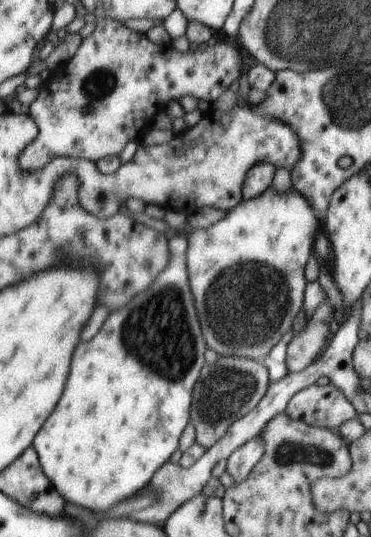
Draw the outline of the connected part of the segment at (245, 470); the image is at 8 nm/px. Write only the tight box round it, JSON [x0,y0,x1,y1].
[226,435,264,484]

